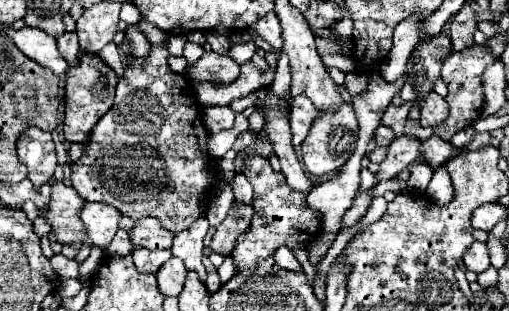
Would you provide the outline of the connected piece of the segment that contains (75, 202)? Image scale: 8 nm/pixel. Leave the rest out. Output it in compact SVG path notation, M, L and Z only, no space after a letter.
M55 180L51 190L51 204L47 206L47 212L43 212L43 216L53 226L53 232L61 244L87 242L87 230L83 220L79 218L83 206L85 200L79 198L71 186L65 186L61 180Z

